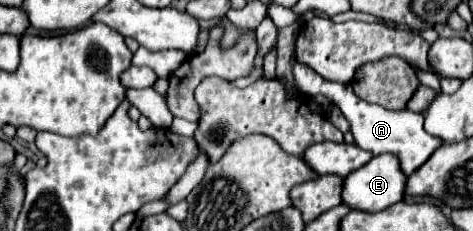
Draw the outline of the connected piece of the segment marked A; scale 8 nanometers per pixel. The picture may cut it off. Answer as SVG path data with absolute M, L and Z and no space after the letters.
M295 62L293 78L295 78L295 84L299 86L299 90L303 94L309 94L309 96L321 94L340 108L343 115L350 122L350 132L359 148L371 152L373 156L379 156L379 154L385 154L385 152L395 154L399 158L403 174L407 174L407 176L413 174L443 144L439 138L435 138L435 136L431 136L423 130L423 116L421 114L415 114L415 112L409 112L409 110L393 112L393 110L385 110L377 104L369 104L369 102L359 100L355 96L351 84L327 82L317 72L313 72L309 66L305 66L301 62Z

